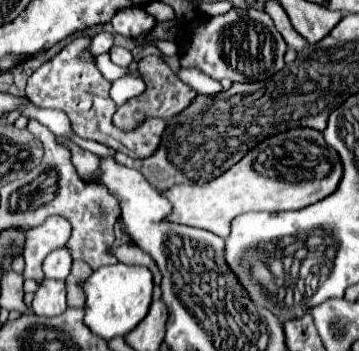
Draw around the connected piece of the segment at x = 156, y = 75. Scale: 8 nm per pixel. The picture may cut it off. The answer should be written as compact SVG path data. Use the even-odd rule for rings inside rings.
M156 55L152 57L144 57L138 62L138 71L146 84L146 91L134 99L130 99L126 105L118 107L116 115L114 115L114 123L126 129L132 129L138 121L142 121L144 117L160 117L160 119L168 119L176 113L180 113L180 109L184 109L184 105L188 105L188 101L192 101L192 97L196 95L196 91L192 91L186 83L182 83L176 73Z

